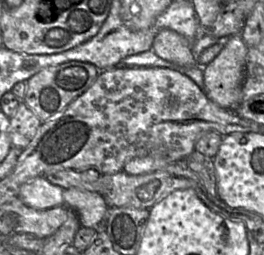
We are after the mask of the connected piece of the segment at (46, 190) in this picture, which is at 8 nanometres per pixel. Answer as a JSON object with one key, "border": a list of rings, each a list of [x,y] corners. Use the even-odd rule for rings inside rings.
{"border":[[[38,176],[21,185],[17,198],[36,210],[50,209],[64,205],[63,190],[50,183],[45,176]]]}

